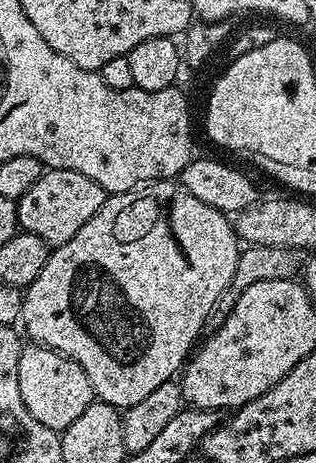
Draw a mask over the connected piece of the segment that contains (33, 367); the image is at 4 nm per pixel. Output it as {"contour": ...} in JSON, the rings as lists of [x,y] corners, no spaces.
{"contour":[[[36,343],[26,344],[19,355],[19,395],[23,395],[27,411],[43,427],[58,431],[71,427],[95,400],[91,379],[87,379],[87,371],[79,363]]]}

